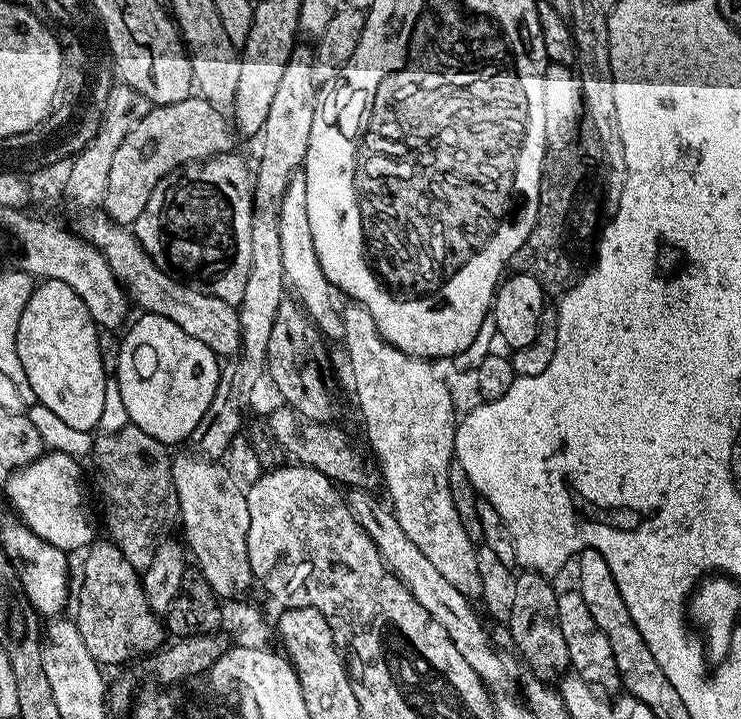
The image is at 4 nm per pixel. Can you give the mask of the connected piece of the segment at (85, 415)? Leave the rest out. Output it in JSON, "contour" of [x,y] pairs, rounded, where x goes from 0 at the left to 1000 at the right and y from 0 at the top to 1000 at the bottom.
{"contour":[[[53,391],[43,402],[40,420],[35,420],[35,431],[30,431],[30,442],[24,442],[24,503],[30,503],[30,515],[35,515],[35,531],[40,531],[40,542],[46,542],[50,558],[62,565],[62,570],[73,570],[73,576],[78,576],[84,587],[100,592],[100,598],[124,601],[138,579],[147,524],[139,517],[132,467],[132,452],[121,442],[116,420],[111,420],[89,392]]]}

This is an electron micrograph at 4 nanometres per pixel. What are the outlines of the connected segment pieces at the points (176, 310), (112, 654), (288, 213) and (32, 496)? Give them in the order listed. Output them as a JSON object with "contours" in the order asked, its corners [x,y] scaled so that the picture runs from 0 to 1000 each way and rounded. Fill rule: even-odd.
{"contours":[[[[119,292],[109,300],[113,302],[100,313],[101,321],[117,339],[127,341],[140,355],[148,376],[182,427],[185,423],[196,435],[206,434],[219,442],[229,442],[229,448],[235,448],[235,453],[246,453],[256,470],[278,476],[293,498],[324,494],[324,435],[320,424],[300,420],[300,414],[289,414],[285,406],[250,395],[231,378],[215,373],[184,335],[182,321],[154,310],[139,293]]],[[[131,750],[112,769],[113,803],[108,807],[108,825],[100,829],[101,840],[104,834],[100,861],[105,882],[111,882],[116,904],[121,904],[136,926],[165,922],[173,912],[173,901],[209,908],[223,894],[224,886],[217,858],[197,837],[190,797],[167,779],[158,757],[140,751]]],[[[409,238],[398,239],[391,248],[391,259],[386,259],[386,270],[381,270],[381,292],[375,303],[375,320],[381,325],[381,376],[385,391],[405,401],[402,417],[412,430],[426,428],[428,441],[437,439],[453,417],[451,402],[440,381],[435,381],[435,370],[429,364],[429,353],[424,353],[424,331],[418,331],[418,303],[413,299],[413,248]]],[[[67,626],[35,650],[15,655],[5,679],[23,719],[59,752],[90,768],[109,766],[130,748],[127,718],[107,645],[101,636]]]]}

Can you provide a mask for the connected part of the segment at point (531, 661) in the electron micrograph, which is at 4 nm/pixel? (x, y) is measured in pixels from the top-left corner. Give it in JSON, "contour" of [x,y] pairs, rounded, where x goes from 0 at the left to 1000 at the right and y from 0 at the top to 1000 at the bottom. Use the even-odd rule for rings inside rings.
{"contour":[[[711,793],[703,794],[695,808],[694,843],[690,844],[683,864],[695,905],[702,905],[703,915],[713,922],[711,928],[725,940],[754,942],[768,928],[768,922],[764,887],[758,887],[758,871],[753,871],[752,819],[745,819],[746,808],[741,803]]]}

